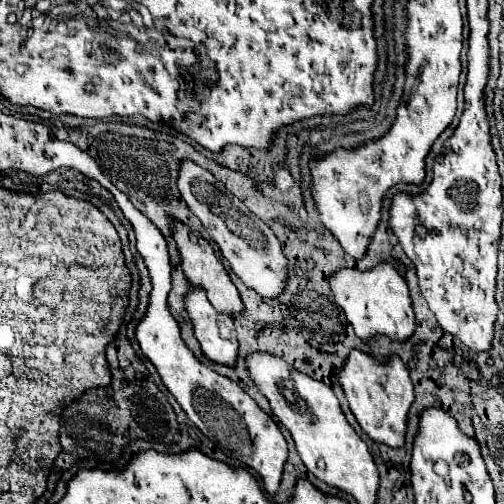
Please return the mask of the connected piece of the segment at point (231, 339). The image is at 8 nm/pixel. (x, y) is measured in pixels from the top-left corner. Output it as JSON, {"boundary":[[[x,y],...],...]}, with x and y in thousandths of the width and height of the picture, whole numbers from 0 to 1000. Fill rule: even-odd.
{"boundary":[[[379,569],[379,577],[367,585],[367,601],[403,704],[423,720],[466,728],[474,681],[458,629],[431,621],[415,593],[407,593],[407,577],[391,569]]]}

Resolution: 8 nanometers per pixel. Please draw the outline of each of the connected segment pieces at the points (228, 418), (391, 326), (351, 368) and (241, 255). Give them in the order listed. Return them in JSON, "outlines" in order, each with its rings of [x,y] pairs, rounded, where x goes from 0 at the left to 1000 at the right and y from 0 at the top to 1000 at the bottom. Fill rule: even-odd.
{"outlines":[[[[268,411],[264,423],[248,431],[264,431],[256,438],[272,466],[272,494],[288,514],[288,526],[304,558],[292,625],[284,629],[284,637],[272,645],[268,657],[280,696],[308,724],[327,768],[351,792],[371,827],[395,847],[395,855],[407,867],[415,867],[450,907],[498,927],[522,950],[526,978],[542,986],[554,970],[562,927],[569,915],[569,875],[562,859],[554,855],[550,839],[522,812],[514,812],[514,804],[470,760],[462,760],[450,748],[438,748],[419,728],[399,724],[395,712],[371,692],[371,685],[359,673],[355,645],[343,633],[331,605],[331,585],[339,577],[339,522],[327,470],[300,442],[300,435],[288,435],[288,427],[280,427],[280,419],[272,419]]],[[[748,526],[736,538],[677,534],[653,558],[665,597],[685,617],[688,637],[708,653],[716,677],[736,677],[744,665],[768,665],[780,677],[808,677],[823,661],[823,621],[812,593],[804,554],[776,526]]],[[[700,692],[688,720],[681,724],[673,740],[673,756],[688,784],[692,808],[708,839],[724,855],[724,863],[772,887],[800,887],[808,823],[823,792],[823,780],[819,780],[819,756],[812,748],[812,736],[796,720],[796,712],[776,708],[772,720],[748,720],[736,704]]],[[[367,319],[359,327],[351,367],[375,415],[399,435],[419,474],[435,486],[435,498],[454,518],[458,538],[522,593],[550,593],[565,577],[573,538],[558,482],[534,446],[510,435],[478,395],[454,383],[442,363],[435,363],[411,335],[387,327],[383,319]]]]}

